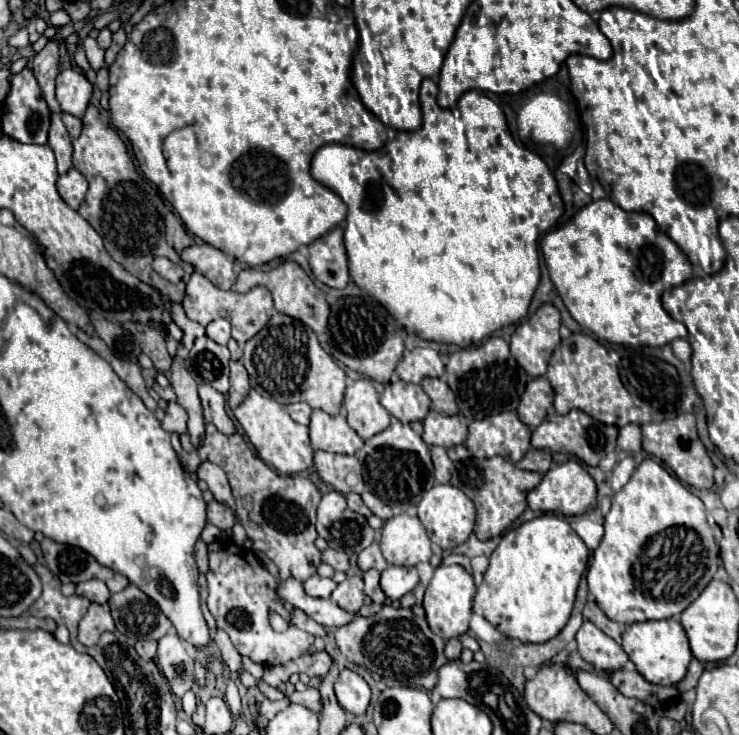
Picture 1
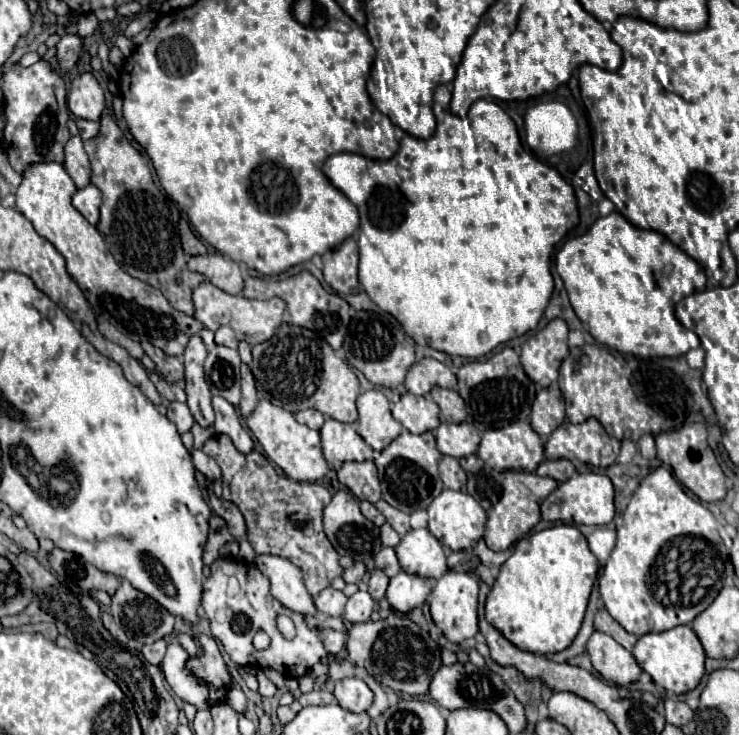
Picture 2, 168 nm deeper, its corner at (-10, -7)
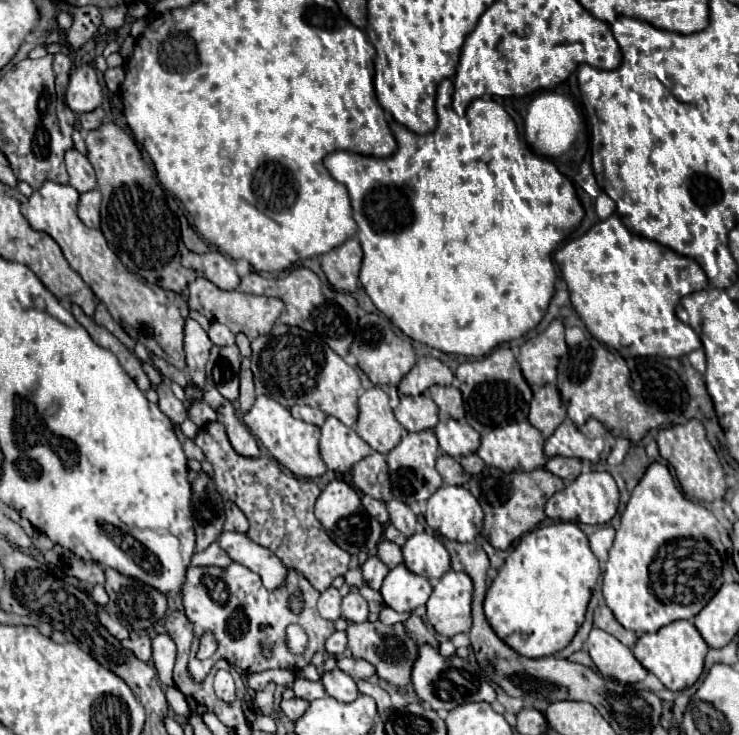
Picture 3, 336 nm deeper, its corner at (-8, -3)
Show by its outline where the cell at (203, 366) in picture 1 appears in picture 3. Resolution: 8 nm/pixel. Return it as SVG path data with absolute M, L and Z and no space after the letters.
M213 346L207 362L207 388L217 388L227 400L239 398L241 354L237 346Z

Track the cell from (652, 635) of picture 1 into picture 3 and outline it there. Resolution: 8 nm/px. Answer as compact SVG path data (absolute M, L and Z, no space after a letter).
M677 620L677 622L663 626L661 630L653 632L653 634L639 636L639 640L633 648L633 654L651 674L655 674L665 684L665 688L683 690L683 688L693 686L697 682L697 678L701 676L707 650L709 648L707 648L705 640L701 638L701 634L697 632L697 628L689 620Z

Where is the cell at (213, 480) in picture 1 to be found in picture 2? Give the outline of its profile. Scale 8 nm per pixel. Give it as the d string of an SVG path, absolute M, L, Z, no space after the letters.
M193 450L191 452L191 460L193 460L193 466L203 472L209 480L219 480L221 478L221 470L217 466L217 462L213 458L209 458L205 452L201 450Z

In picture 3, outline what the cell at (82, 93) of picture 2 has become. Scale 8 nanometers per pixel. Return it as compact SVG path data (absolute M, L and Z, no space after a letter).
M83 64L71 72L65 100L67 100L67 106L77 114L93 112L95 108L101 106L103 90L93 66Z

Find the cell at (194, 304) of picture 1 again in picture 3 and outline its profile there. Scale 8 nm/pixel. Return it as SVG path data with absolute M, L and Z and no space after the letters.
M197 278L195 282L189 284L187 288L187 304L191 310L197 310L199 314L207 316L209 320L217 320L221 324L227 324L231 328L233 334L243 332L249 340L261 336L261 334L269 334L275 320L279 318L281 310L283 310L283 302L279 298L267 298L267 296L253 296L253 294L243 294L243 292L225 292L221 288L217 288L213 282L209 282L207 278Z

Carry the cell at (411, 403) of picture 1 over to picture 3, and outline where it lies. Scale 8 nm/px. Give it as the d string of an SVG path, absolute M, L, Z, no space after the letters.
M403 396L393 410L399 424L409 432L421 432L437 424L437 404L429 396Z

